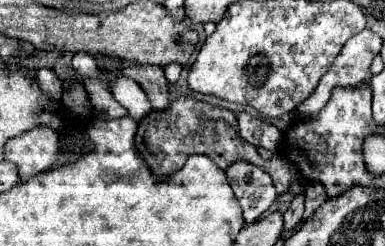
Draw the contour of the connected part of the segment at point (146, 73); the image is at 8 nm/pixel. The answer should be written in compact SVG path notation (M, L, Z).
M130 65L126 69L120 69L114 73L116 75L124 75L134 79L144 93L148 95L148 101L152 105L152 109L166 109L170 105L168 99L168 81L164 77L164 69L156 67L156 65Z

